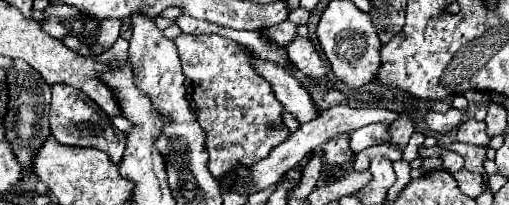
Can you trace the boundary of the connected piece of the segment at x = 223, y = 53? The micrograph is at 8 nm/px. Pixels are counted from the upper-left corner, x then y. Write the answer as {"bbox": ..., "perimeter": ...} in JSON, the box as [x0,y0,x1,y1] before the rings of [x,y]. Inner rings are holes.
{"bbox":[176,34,290,180],"perimeter":[[[180,34],[176,40],[182,70],[192,80],[198,120],[206,130],[206,148],[210,154],[208,168],[220,180],[228,168],[236,164],[256,164],[268,156],[276,144],[288,140],[290,132],[282,122],[284,106],[272,94],[272,86],[264,80],[254,64],[252,54],[240,44],[222,36],[190,36]]]}

